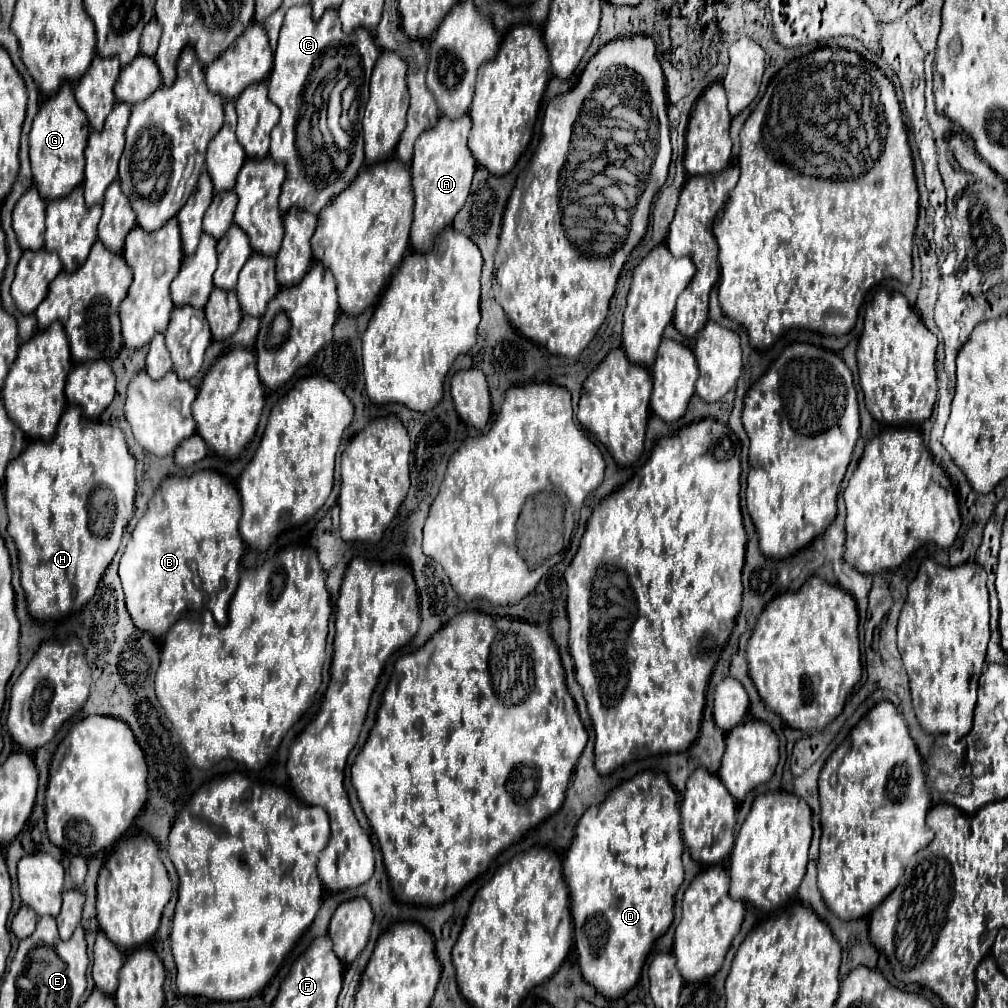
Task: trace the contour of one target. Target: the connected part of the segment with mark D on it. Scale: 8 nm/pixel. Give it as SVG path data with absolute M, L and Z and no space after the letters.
M644 771L610 791L604 803L590 807L576 825L576 835L566 853L562 875L570 889L570 911L574 919L574 945L578 965L586 983L608 999L620 999L642 973L642 965L654 941L674 919L674 895L684 881L682 835L678 795L664 773Z

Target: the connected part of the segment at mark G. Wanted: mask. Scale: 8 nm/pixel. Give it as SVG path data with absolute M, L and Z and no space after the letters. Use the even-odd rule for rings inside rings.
M64 83L58 95L46 99L32 123L30 131L30 161L36 189L42 199L60 199L78 187L84 179L84 149L88 143L90 125L84 111L74 99L72 87Z

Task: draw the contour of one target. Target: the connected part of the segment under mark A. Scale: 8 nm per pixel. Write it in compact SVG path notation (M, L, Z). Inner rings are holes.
M442 115L434 127L424 131L412 155L412 191L414 191L414 221L410 229L410 245L428 253L434 247L436 235L452 225L454 215L464 207L470 195L470 183L476 171L476 161L468 149L468 133L470 133L470 117L462 115L458 119L450 119Z

